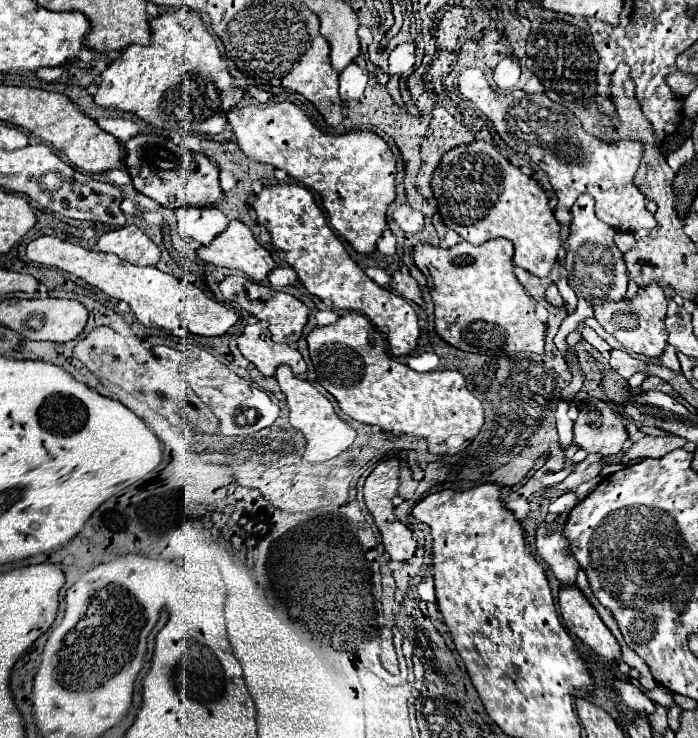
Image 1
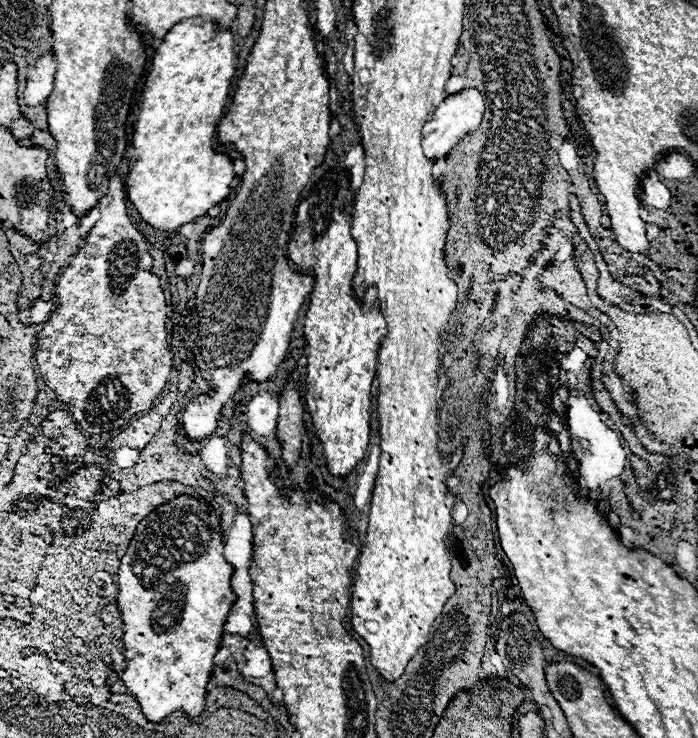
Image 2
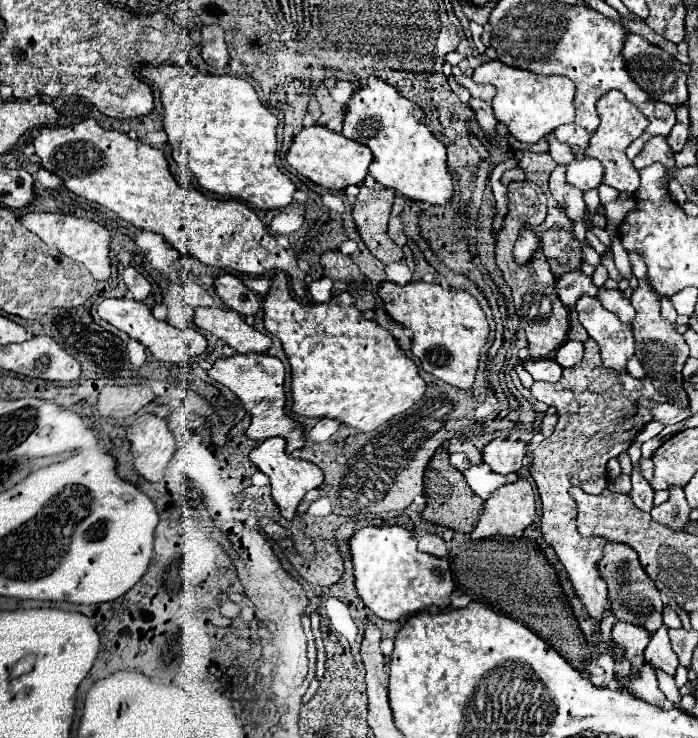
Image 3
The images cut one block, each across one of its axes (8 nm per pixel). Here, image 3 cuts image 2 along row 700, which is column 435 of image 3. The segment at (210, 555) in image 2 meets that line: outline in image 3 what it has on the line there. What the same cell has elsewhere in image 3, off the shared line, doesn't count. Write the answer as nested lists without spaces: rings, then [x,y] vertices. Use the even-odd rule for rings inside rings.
[[[368,76],[366,86],[350,96],[342,134],[372,150],[374,164],[370,166],[370,176],[382,186],[402,192],[416,202],[450,202],[454,184],[446,166],[446,146],[426,128],[420,106],[400,96],[384,80]]]

